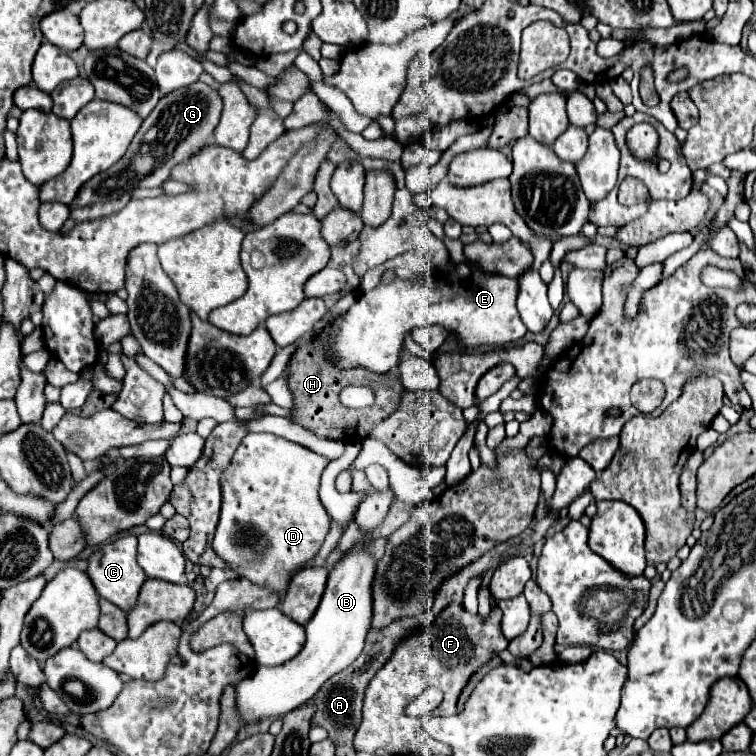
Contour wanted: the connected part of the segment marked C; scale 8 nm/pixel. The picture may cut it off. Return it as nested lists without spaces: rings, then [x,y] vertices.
[[[124,536],[118,538],[106,546],[102,546],[100,550],[96,550],[90,558],[88,558],[88,576],[92,578],[94,588],[98,590],[98,594],[106,600],[110,600],[112,604],[116,604],[120,610],[130,612],[132,606],[136,606],[138,602],[138,592],[146,580],[144,570],[138,566],[136,562],[136,550],[138,550],[138,542],[136,536]]]

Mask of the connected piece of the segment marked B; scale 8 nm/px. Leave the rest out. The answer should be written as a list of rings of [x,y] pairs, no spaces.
[[[386,490],[386,492],[376,492],[374,496],[366,498],[360,504],[354,522],[360,526],[362,540],[356,542],[330,570],[322,602],[316,614],[306,624],[308,640],[302,652],[296,658],[288,660],[286,664],[274,668],[258,666],[256,672],[244,682],[240,682],[240,686],[236,688],[236,708],[240,712],[242,726],[256,724],[258,720],[268,716],[278,718],[306,704],[332,674],[350,666],[362,652],[372,622],[372,582],[378,564],[378,560],[372,556],[370,550],[374,544],[372,532],[384,522],[390,502],[392,502],[392,492]]]

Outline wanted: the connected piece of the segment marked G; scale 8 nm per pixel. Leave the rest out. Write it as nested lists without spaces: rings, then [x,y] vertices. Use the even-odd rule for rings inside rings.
[[[194,82],[190,86],[166,94],[164,98],[160,98],[150,116],[142,122],[124,158],[120,158],[120,162],[116,162],[116,166],[108,168],[104,174],[90,178],[78,190],[76,198],[70,204],[70,210],[90,206],[94,202],[114,200],[118,196],[130,194],[134,188],[140,186],[142,188],[160,186],[164,180],[170,178],[172,166],[200,152],[212,140],[212,132],[220,120],[220,112],[222,112],[222,96],[218,94],[218,90],[214,90],[204,82]]]

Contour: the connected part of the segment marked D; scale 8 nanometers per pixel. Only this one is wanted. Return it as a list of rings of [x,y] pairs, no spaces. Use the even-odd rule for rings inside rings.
[[[276,434],[244,436],[232,464],[222,474],[222,514],[212,540],[212,550],[228,564],[230,570],[252,584],[276,590],[276,594],[286,592],[294,572],[318,554],[330,528],[330,516],[318,498],[320,476],[328,462],[330,458]]]

